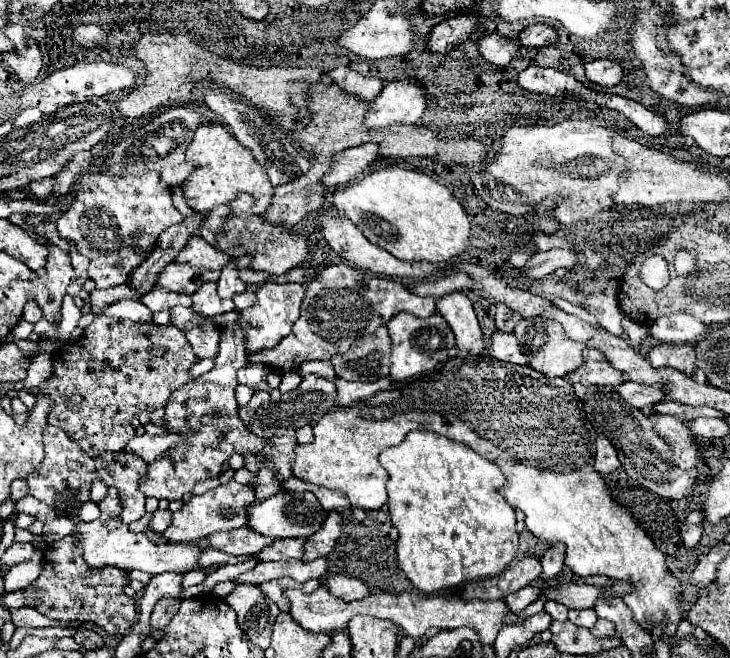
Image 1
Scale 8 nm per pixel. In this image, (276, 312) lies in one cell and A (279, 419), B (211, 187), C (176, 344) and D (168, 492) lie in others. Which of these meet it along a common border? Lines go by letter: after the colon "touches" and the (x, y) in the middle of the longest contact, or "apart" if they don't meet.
A: apart
B: apart
C: apart
D: touches (243, 336)

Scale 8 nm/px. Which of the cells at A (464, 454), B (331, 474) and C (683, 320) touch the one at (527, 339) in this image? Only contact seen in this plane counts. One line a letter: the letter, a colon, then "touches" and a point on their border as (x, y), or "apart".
A: apart
B: touches (542, 373)
C: apart

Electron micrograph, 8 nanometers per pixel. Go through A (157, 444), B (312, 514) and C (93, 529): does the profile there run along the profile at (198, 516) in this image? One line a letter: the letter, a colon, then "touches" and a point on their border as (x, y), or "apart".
A: apart
B: touches (245, 511)
C: touches (178, 542)

